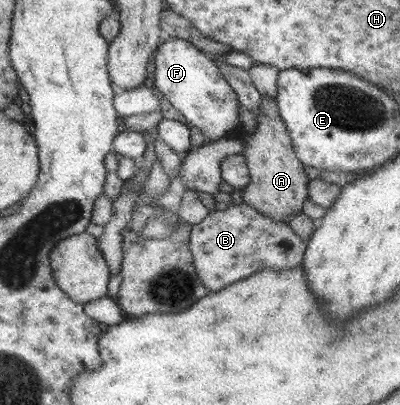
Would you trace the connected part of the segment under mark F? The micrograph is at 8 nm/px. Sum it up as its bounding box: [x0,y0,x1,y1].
[154,38,244,141]

